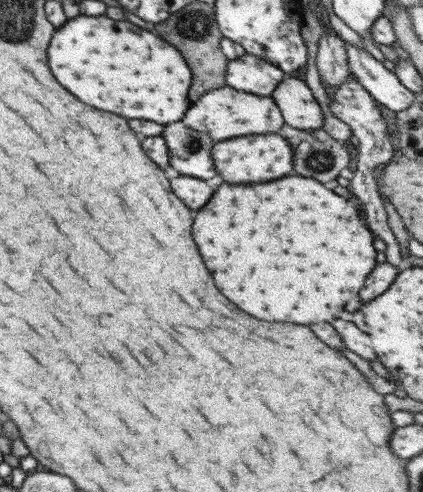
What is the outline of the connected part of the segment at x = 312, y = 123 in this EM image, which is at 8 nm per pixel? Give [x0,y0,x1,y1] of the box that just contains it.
[272,75,324,131]

